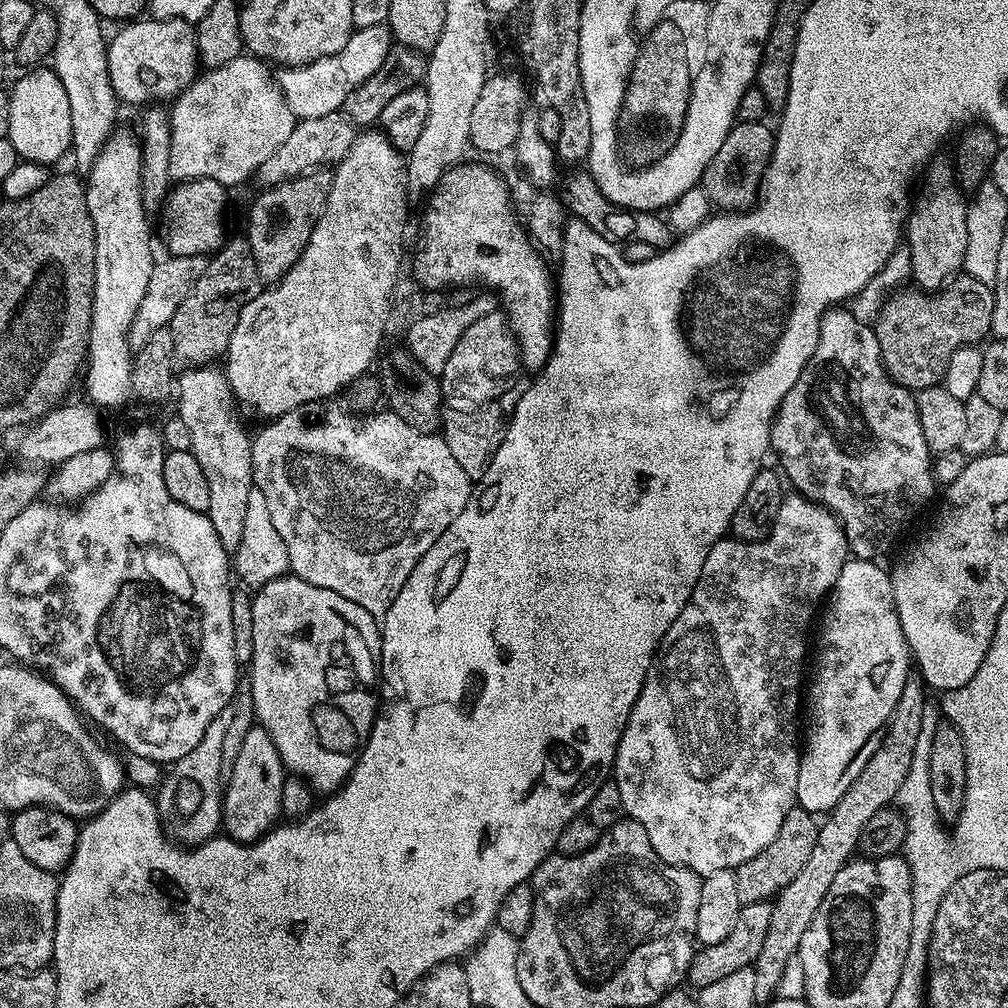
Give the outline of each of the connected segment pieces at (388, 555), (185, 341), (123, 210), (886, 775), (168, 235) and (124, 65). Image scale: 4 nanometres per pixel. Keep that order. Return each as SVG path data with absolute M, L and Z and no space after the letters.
M317 402L306 404L303 408L295 408L265 423L268 425L260 433L255 433L252 441L252 483L260 491L262 498L266 498L266 510L270 510L270 522L274 522L274 530L278 530L282 542L286 542L291 575L310 582L310 586L322 586L326 590L334 590L342 594L342 598L362 606L362 610L366 610L371 616L383 618L416 563L424 557L426 550L430 550L430 546L434 546L434 542L438 542L438 538L450 526L450 522L454 522L454 518L458 518L458 514L466 510L466 502L470 498L474 482L468 477L466 470L458 466L454 454L450 454L450 446L446 446L443 435L414 430L413 426L408 426L402 418L389 410L357 414L352 410L343 412L340 408L324 407L328 406Z
M243 235L236 236L227 241L209 259L206 270L198 282L182 298L178 310L174 310L174 318L168 324L168 333L172 335L172 355L177 361L181 360L184 366L206 366L216 359L223 357L228 350L230 334L234 334L234 326L238 322L238 314L244 308L246 302L250 302L262 290L262 281L258 274L258 266L254 266L254 254L250 252L250 246Z
M113 131L98 158L86 172L84 201L94 226L96 257L94 258L94 290L92 291L92 325L88 331L86 345L86 369L84 392L97 409L116 408L130 400L130 370L132 369L133 349L130 347L128 331L134 314L148 289L152 273L152 228L148 225L149 213L144 207L140 189L140 145L137 137L128 132Z
M910 678L904 683L898 706L894 706L894 714L890 714L888 725L884 727L884 737L878 750L870 754L870 762L866 762L862 774L854 778L850 790L846 790L831 812L823 817L819 825L818 842L814 842L814 850L806 866L802 866L794 882L790 882L775 897L770 914L770 930L766 930L762 950L758 950L758 958L752 965L757 1005L767 1005L777 995L776 987L778 982L782 982L782 970L786 970L786 962L799 953L802 934L806 934L806 926L814 922L814 914L818 914L818 906L822 906L822 898L826 898L826 890L830 890L838 870L842 870L842 866L853 859L859 849L860 835L862 830L866 830L866 822L870 822L878 810L889 807L900 793L902 782L913 775L925 699L926 688L919 679Z
M210 178L185 180L169 191L162 205L164 212L164 244L174 256L208 256L225 243L224 211L228 208L228 196L224 185Z
M142 19L117 27L116 37L107 41L108 77L121 105L171 101L198 76L195 27L187 20Z

